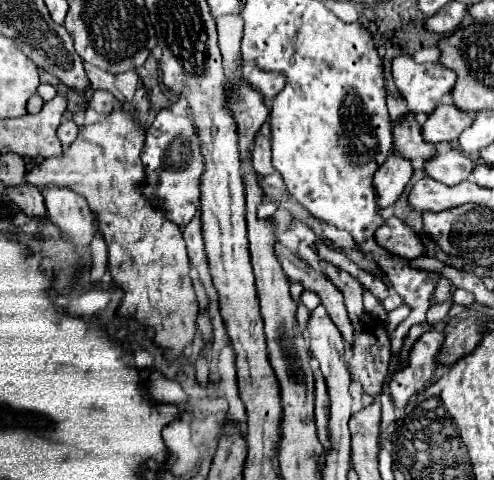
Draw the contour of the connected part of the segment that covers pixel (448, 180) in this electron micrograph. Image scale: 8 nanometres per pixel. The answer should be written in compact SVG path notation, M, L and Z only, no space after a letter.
M458 150L440 152L424 162L426 174L444 184L458 184L468 180L472 174L472 168L474 168L472 160Z

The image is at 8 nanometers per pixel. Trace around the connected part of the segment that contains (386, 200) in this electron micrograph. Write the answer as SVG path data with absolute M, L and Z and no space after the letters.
M392 152L388 156L388 160L374 174L374 186L378 192L380 208L386 208L400 198L400 194L404 192L406 184L412 178L412 172L414 170L410 160L402 158L398 152Z

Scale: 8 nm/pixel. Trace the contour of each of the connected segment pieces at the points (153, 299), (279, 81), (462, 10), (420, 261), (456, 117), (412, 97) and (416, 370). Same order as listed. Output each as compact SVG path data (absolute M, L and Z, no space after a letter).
M114 108L104 122L82 126L76 140L64 148L62 156L46 158L42 164L34 166L26 174L26 182L42 188L44 184L56 184L72 188L80 192L88 200L90 210L96 212L100 222L100 232L108 244L108 260L110 274L114 286L126 292L122 298L118 314L124 318L134 318L140 324L154 330L154 342L166 350L166 358L180 356L194 340L196 332L196 316L200 312L198 300L192 288L190 278L190 260L186 252L186 242L182 238L182 228L166 218L162 210L156 210L152 202L142 194L142 186L146 182L144 166L140 160L140 152L144 148L146 130L138 124L136 116L130 110Z
M254 68L248 78L250 84L256 84L260 92L264 92L264 100L270 102L274 96L284 88L284 74L282 72L262 72L260 68Z
M452 2L448 4L448 8L444 8L444 12L440 12L440 16L426 18L426 30L434 34L452 34L462 24L466 14L468 14L468 4Z
M423 256L420 258L415 258L410 260L412 262L412 266L416 269L428 270L428 271L435 271L439 272L443 267L444 264L434 257L427 257Z
M440 104L422 126L424 140L432 144L458 142L460 134L472 124L472 114L458 110L454 104Z
M398 56L392 62L392 76L400 94L414 114L430 114L456 84L456 72L440 62L418 64L412 56Z
M426 332L418 342L416 348L412 348L410 364L404 368L404 372L396 372L388 384L388 394L396 408L404 408L410 398L426 388L426 384L432 380L436 366L438 366L438 350L442 348L444 334L442 332Z

